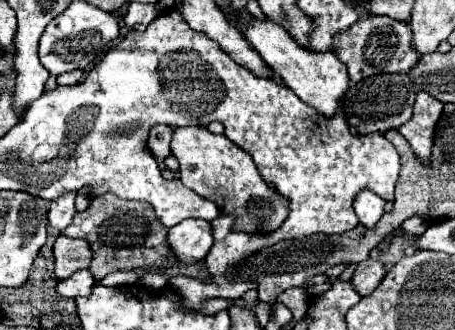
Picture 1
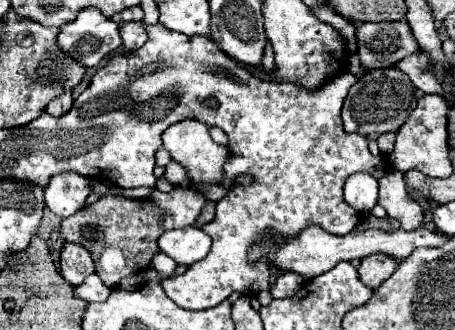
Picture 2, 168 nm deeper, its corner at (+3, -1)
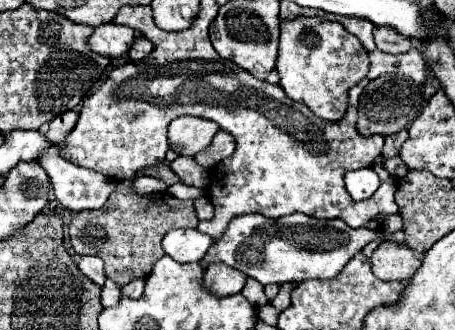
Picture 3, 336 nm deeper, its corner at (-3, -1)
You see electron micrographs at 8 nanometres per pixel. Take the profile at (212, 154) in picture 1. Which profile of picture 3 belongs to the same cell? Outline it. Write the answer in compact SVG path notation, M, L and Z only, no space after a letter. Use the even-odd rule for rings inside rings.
M176 118L168 128L168 142L176 154L196 156L212 144L220 128L204 118Z

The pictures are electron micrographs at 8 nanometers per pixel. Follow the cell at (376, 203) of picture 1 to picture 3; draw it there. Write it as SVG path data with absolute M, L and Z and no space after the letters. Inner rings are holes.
M370 166L346 172L346 190L354 200L370 198L378 190L378 186L380 186L380 178Z

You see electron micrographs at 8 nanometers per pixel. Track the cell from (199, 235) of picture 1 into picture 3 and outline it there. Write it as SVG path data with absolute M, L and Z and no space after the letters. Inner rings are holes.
M170 230L164 240L164 252L176 262L200 262L214 240L198 230Z

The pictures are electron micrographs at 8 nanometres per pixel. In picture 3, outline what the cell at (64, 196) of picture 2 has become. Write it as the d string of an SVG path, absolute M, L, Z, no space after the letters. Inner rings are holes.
M50 148L50 152L46 152L42 158L40 158L40 166L46 170L46 174L50 176L50 182L52 182L52 188L54 188L54 194L56 194L56 200L68 208L70 212L80 212L80 210L94 210L94 208L102 208L108 200L108 196L114 192L116 188L116 182L102 176L100 172L94 172L94 170L86 170L86 168L80 168L64 158L58 156L58 152L54 148Z

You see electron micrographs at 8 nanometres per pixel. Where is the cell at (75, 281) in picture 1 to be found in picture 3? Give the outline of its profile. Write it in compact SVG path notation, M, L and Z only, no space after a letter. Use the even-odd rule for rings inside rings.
M108 278L106 280L106 284L102 286L102 304L108 308L108 306L114 306L114 304L118 304L118 300L120 300L120 288Z

